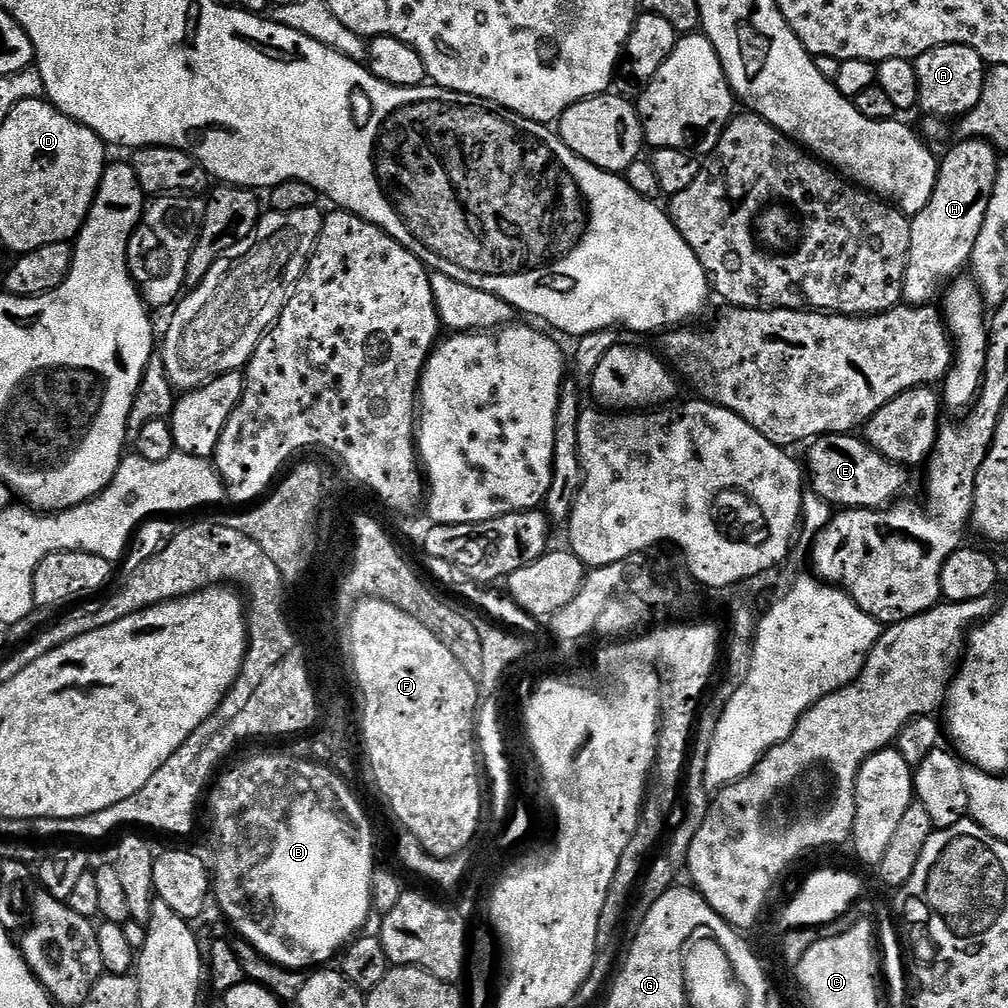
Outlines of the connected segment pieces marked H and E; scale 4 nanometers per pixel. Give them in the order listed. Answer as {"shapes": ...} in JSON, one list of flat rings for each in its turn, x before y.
{"shapes":[[[964,138,949,150,939,161,940,169,934,186,934,194,930,194,930,202,917,216,911,217,910,250,904,275,904,300,912,306,928,306,932,300,941,295,942,289,954,280,964,269,969,267,972,251,978,242,978,234,982,230,982,222,986,218,988,199,994,190,998,152,986,140]],[[856,434,818,436,807,445,806,476,811,491,837,509,886,508,901,499,900,491,908,484,908,476,901,465,887,460,868,441]]]}

